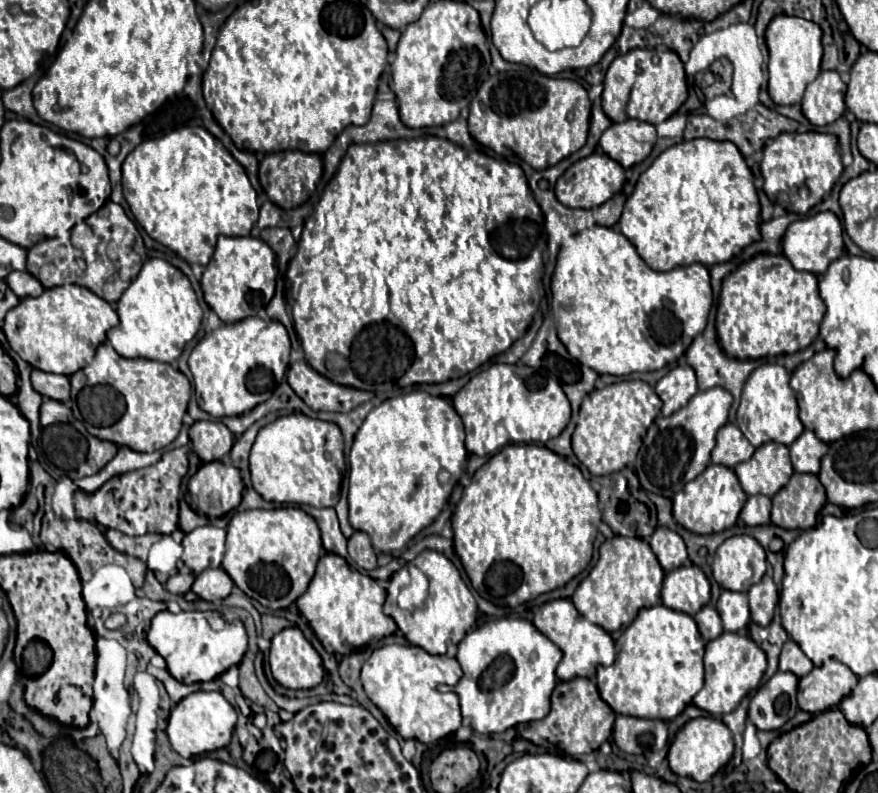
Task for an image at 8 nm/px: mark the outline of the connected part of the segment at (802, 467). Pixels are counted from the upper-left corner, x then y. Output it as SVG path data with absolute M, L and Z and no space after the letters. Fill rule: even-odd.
M804 431L792 445L790 445L790 457L792 465L798 473L812 473L816 475L820 471L820 461L824 453L828 451L828 445L822 443L812 431Z

